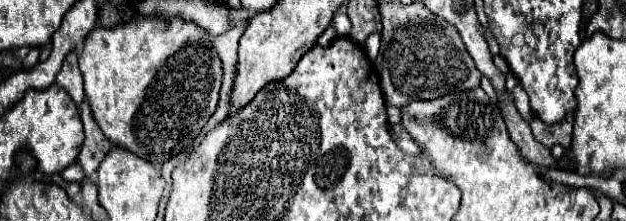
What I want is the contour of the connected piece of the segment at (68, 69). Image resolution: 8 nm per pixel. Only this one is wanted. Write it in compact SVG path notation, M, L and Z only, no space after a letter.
M71 50L69 56L65 56L65 62L57 74L57 84L71 94L77 106L83 102L83 76L77 66L77 50Z

